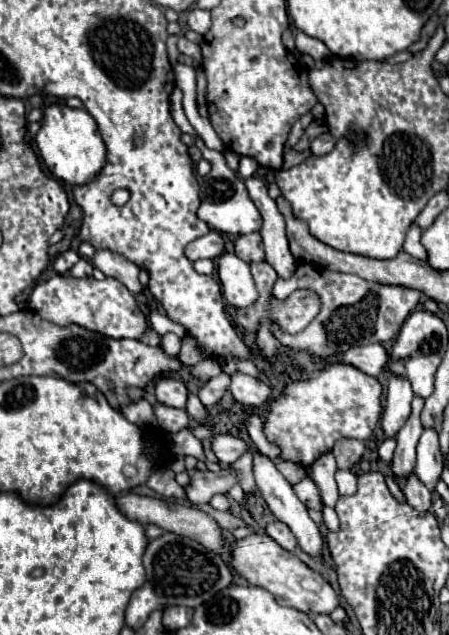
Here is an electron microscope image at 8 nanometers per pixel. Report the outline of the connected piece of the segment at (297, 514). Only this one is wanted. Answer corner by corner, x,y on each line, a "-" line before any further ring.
251,448
251,456
253,456
253,476
255,476
255,484
261,492
261,498
267,502
269,510
275,514
277,520
285,522
289,526
289,530
295,534
295,538
299,540
299,546
315,560
321,560
323,558
323,548
325,548
325,542
323,542
323,536
319,532
319,526
309,518
309,512
305,508
305,504
295,496
293,492
293,486
283,478
283,474
277,470
277,466
265,456
261,454
259,450

